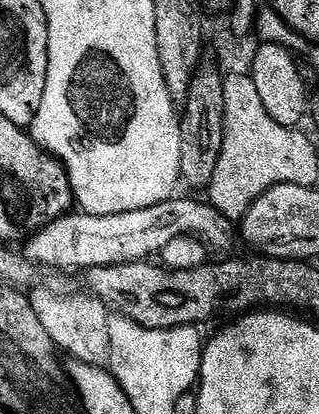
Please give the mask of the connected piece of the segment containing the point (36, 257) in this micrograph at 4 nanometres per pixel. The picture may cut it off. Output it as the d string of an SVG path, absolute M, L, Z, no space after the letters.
M174 196L166 202L155 204L151 208L139 208L139 212L121 212L115 216L95 216L84 212L70 212L47 224L42 230L36 231L24 243L23 255L38 268L50 266L53 270L78 270L84 272L100 266L118 266L124 262L140 262L160 255L163 248L167 248L170 240L192 236L200 238L214 255L229 256L239 246L239 230L234 219L224 218L208 201L196 202L193 198Z

